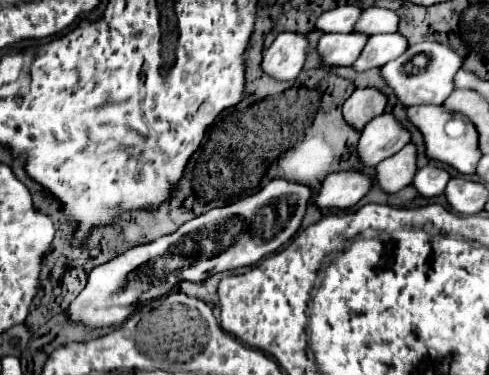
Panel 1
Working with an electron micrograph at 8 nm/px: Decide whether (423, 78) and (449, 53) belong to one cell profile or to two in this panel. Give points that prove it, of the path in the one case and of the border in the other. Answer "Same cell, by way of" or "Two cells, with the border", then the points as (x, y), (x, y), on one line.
Same cell, by way of (442, 72)

